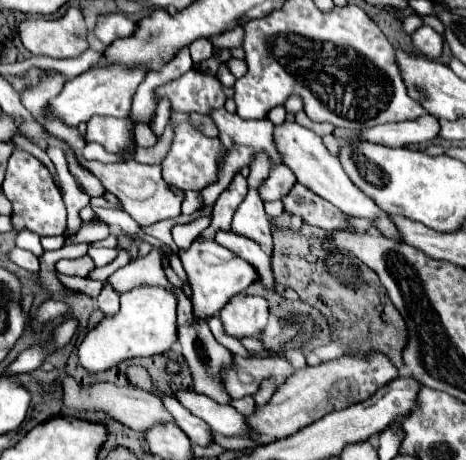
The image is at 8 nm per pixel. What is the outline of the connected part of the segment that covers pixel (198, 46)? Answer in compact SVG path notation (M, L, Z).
M201 38L201 40L193 42L193 46L189 46L189 50L191 50L193 62L203 62L203 60L213 56L213 46L211 46L211 42L207 38Z

